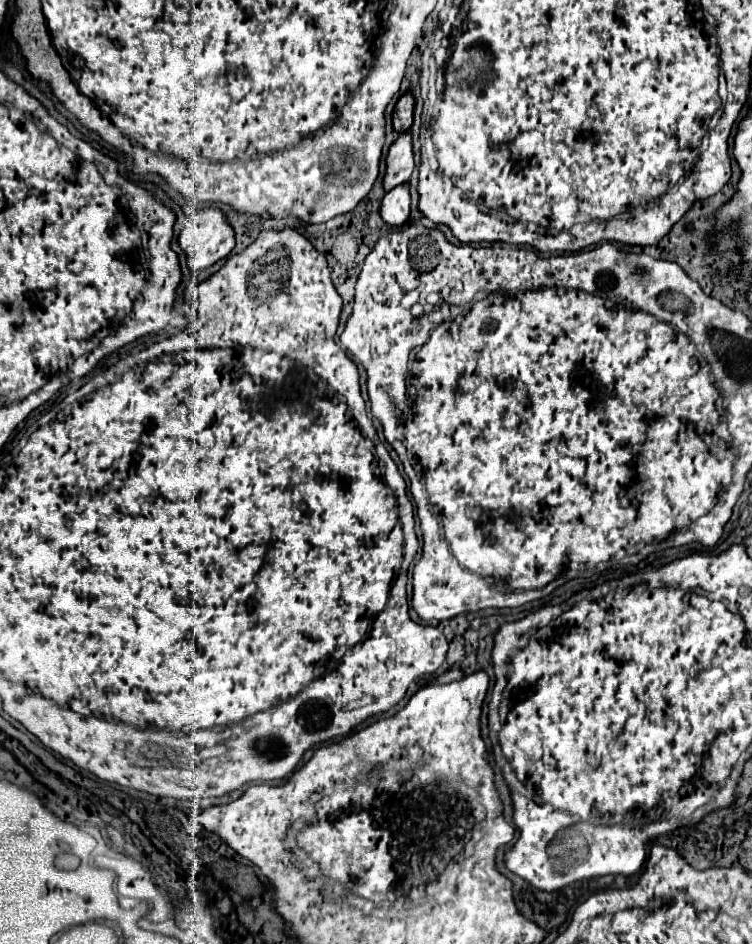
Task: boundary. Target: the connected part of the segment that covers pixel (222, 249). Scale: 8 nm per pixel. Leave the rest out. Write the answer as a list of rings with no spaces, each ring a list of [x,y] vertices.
[[[201,208],[197,210],[183,226],[179,244],[185,250],[189,264],[193,270],[205,270],[207,266],[215,264],[221,258],[227,258],[235,246],[235,232],[227,222],[227,216],[219,208]]]

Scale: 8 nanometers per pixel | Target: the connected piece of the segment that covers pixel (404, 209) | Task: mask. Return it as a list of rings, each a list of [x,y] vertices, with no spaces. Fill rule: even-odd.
[[[399,184],[389,190],[381,202],[381,216],[389,226],[401,226],[409,218],[411,194],[409,184]]]

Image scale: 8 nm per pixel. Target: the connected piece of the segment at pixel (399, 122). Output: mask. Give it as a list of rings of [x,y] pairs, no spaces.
[[[407,92],[399,98],[393,114],[393,128],[395,132],[405,132],[411,128],[413,122],[413,108],[415,108],[415,98]]]

